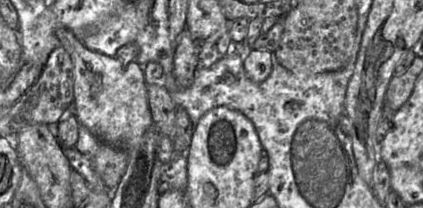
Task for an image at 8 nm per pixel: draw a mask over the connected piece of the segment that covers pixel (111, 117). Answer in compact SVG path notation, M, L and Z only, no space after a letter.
M65 27L58 28L56 36L70 54L74 65L73 104L79 124L88 128L103 143L129 152L137 148L153 125L143 67L136 61L123 63L116 57L86 48Z

